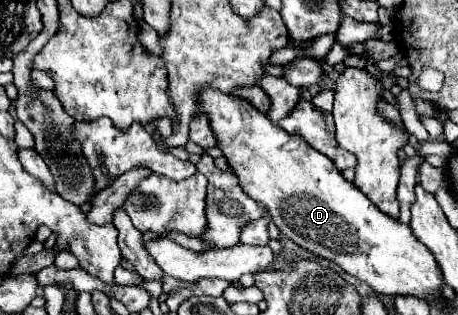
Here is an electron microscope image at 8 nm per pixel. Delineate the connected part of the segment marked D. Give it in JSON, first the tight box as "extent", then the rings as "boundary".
{"extent":[200,89,442,295],"boundary":[[[204,89],[200,93],[202,111],[210,117],[210,125],[216,133],[218,147],[224,151],[232,171],[240,179],[240,187],[258,203],[264,203],[272,221],[278,225],[282,235],[292,239],[302,249],[314,253],[316,257],[334,261],[340,265],[348,275],[368,283],[374,291],[384,295],[438,295],[442,285],[440,273],[436,273],[434,257],[416,241],[410,227],[400,223],[398,219],[382,213],[354,183],[346,181],[342,173],[334,167],[334,163],[312,149],[302,137],[284,133],[278,125],[268,121],[264,113],[252,109],[248,101],[236,101],[236,97],[228,97],[226,93]]]}

